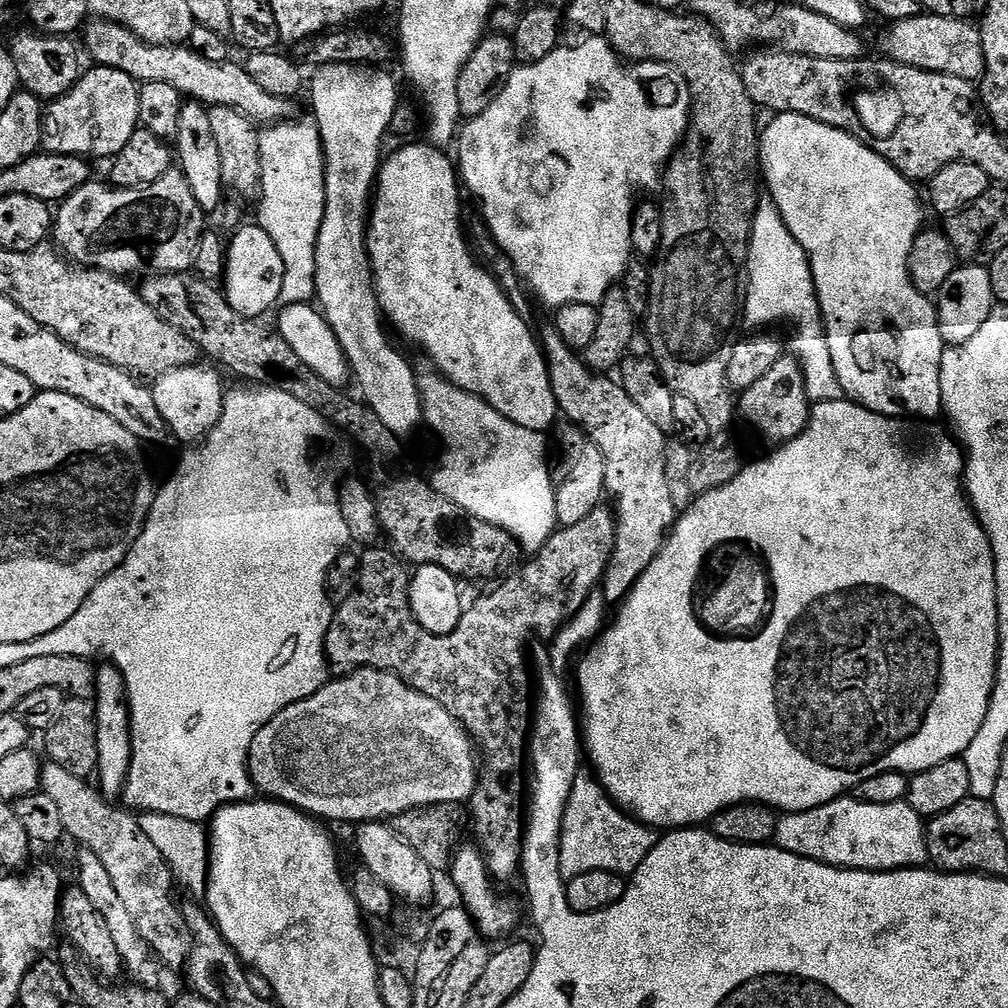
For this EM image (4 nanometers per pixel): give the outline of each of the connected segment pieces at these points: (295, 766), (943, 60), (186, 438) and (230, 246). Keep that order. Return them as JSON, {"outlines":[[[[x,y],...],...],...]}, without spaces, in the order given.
{"outlines":[[[[358,668],[339,678],[329,679],[310,698],[286,706],[258,730],[248,751],[248,775],[257,793],[321,821],[341,820],[351,826],[384,822],[415,808],[471,801],[478,775],[478,749],[467,730],[434,698],[415,692],[392,672],[373,668]]],[[[921,14],[914,18],[897,20],[887,25],[888,33],[881,38],[883,55],[894,64],[914,66],[918,70],[950,74],[973,82],[984,73],[984,51],[979,27],[971,19],[959,20],[953,16]]],[[[197,362],[170,370],[151,385],[154,406],[158,406],[158,414],[167,422],[169,433],[184,444],[192,444],[188,446],[199,445],[216,429],[224,409],[226,387],[220,381],[220,372],[212,366],[203,368],[202,364]]],[[[245,223],[237,227],[236,232],[226,244],[228,260],[224,263],[222,291],[230,306],[238,314],[249,318],[264,318],[272,307],[280,304],[282,294],[282,254],[278,254],[278,246],[274,246],[274,238],[262,230],[259,223]]]]}

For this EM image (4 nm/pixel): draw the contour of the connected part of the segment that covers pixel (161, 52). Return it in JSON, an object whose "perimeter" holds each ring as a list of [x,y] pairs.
{"perimeter":[[[99,18],[85,23],[83,36],[83,51],[92,55],[93,65],[122,70],[122,74],[130,74],[130,78],[134,78],[141,85],[165,83],[189,101],[213,108],[238,110],[238,114],[242,114],[257,126],[282,124],[295,117],[292,116],[296,112],[295,103],[286,98],[274,98],[272,94],[266,94],[266,90],[259,89],[243,63],[206,62],[206,58],[198,58],[198,54],[194,54],[187,46],[148,44],[145,40],[139,40],[129,28]]]}

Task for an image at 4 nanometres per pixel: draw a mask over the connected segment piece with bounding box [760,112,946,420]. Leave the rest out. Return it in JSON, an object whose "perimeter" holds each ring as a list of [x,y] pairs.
{"perimeter":[[[782,112],[771,117],[772,121],[768,125],[763,125],[762,131],[760,132],[760,166],[762,169],[762,180],[766,185],[767,195],[776,203],[776,209],[782,214],[782,218],[786,222],[786,226],[790,230],[790,234],[794,234],[794,238],[798,242],[798,246],[802,246],[802,250],[806,254],[808,259],[808,265],[812,271],[812,281],[816,287],[816,297],[820,303],[820,319],[824,322],[824,337],[828,340],[828,349],[830,350],[830,358],[834,362],[834,370],[836,371],[836,377],[838,382],[842,382],[845,393],[855,403],[861,404],[863,408],[868,408],[872,412],[878,413],[880,416],[890,416],[893,418],[909,418],[908,416],[913,416],[916,420],[932,420],[937,415],[941,415],[944,403],[942,402],[942,354],[946,347],[942,334],[940,333],[940,327],[938,326],[938,318],[936,317],[936,305],[933,303],[929,297],[924,296],[916,289],[912,284],[912,275],[908,272],[908,259],[912,253],[912,247],[916,241],[917,234],[922,231],[922,224],[920,224],[920,200],[916,197],[917,185],[911,180],[900,173],[900,171],[895,168],[889,160],[882,158],[874,150],[870,150],[866,147],[861,140],[855,140],[850,134],[846,134],[842,130],[837,128],[831,128],[826,126],[822,122],[818,122],[814,118],[806,118],[802,114],[794,114],[793,112]]]}

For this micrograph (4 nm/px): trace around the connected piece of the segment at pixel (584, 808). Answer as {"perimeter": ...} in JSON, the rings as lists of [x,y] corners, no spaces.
{"perimeter":[[[577,773],[573,780],[564,810],[563,828],[560,832],[559,872],[566,882],[593,870],[631,876],[656,844],[657,831],[624,812],[591,773],[584,773]]]}

